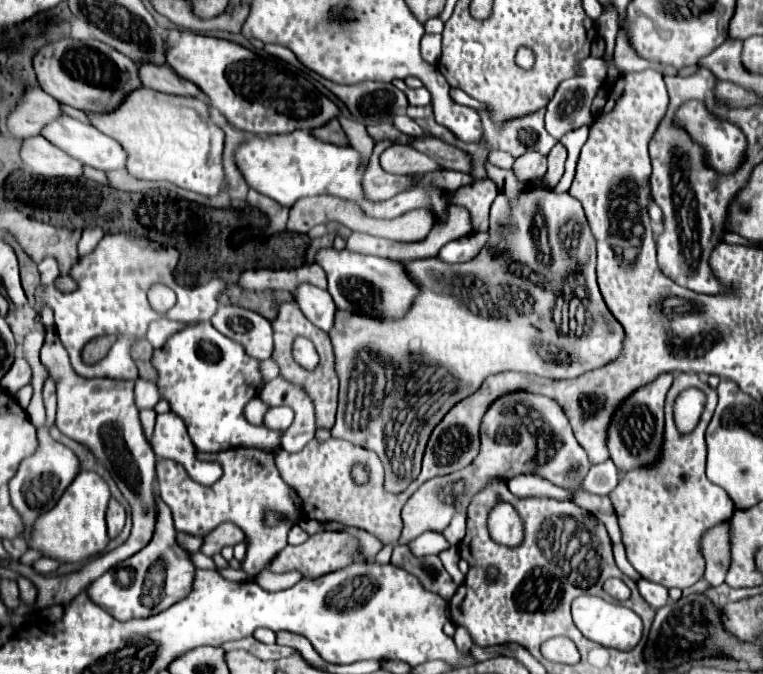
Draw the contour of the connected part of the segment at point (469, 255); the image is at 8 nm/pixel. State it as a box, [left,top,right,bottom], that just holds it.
[436,232,488,264]

